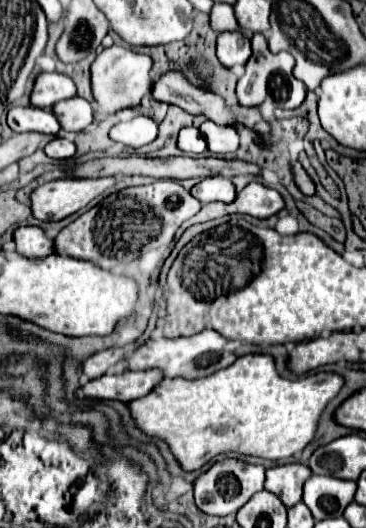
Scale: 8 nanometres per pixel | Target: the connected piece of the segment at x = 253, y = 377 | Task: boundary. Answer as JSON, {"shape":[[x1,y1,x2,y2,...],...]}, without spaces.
{"shape":[[247,354,237,358,231,366,215,372,213,376,205,376,199,380,161,380,147,396,129,402,131,418,135,426,159,440,165,442,169,452,181,464,185,472,199,470,211,458,219,454,243,454,243,456,257,456,265,460,281,460,295,456,301,452,311,440,317,430,317,420,331,398,343,386,343,378,331,372,319,372,315,376,307,376,301,380,283,380,275,372,275,364,271,356,265,354]]}

